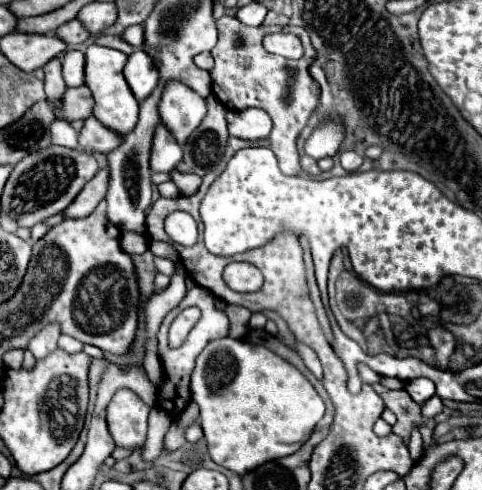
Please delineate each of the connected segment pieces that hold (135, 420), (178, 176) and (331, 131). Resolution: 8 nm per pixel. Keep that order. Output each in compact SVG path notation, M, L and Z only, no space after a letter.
M119 390L107 406L107 428L115 446L137 450L147 438L149 406L131 390Z
M175 170L175 172L171 172L171 178L173 178L173 182L177 184L177 188L183 196L195 194L197 188L201 186L201 178L195 176L195 174L181 174L181 172Z
M325 122L321 128L315 128L313 134L307 138L304 151L315 160L333 156L343 140L343 128L335 122Z

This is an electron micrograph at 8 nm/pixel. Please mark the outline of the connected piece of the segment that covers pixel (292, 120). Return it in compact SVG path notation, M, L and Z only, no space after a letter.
M223 16L217 20L217 28L219 28L219 40L215 44L215 48L211 50L211 56L215 60L211 74L211 82L213 82L213 94L229 108L229 110L245 110L245 108L261 108L265 110L271 120L273 120L273 130L267 138L259 140L259 142L247 142L247 140L239 140L239 138L229 138L227 144L227 152L225 154L235 154L241 148L247 146L267 146L275 152L277 160L279 160L279 168L283 174L289 176L297 176L301 174L301 166L299 166L299 152L295 148L295 140L299 136L299 132L303 130L303 126L307 124L307 120L311 118L311 114L317 110L319 106L319 84L311 78L309 74L309 64L313 60L313 46L303 42L305 54L299 60L287 60L283 56L275 56L269 54L263 48L263 38L269 32L289 32L301 38L301 30L299 26L245 26L241 24L237 18L231 16Z

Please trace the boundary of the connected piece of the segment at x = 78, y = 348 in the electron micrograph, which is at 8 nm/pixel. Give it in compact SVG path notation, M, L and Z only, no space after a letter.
M60 336L58 340L58 348L68 353L81 352L84 344L70 336Z

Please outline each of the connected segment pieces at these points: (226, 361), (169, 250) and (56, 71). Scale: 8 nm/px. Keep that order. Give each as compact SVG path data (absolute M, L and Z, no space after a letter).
M233 338L211 340L197 356L191 374L191 400L197 402L201 410L201 428L205 432L211 458L237 474L249 472L267 460L293 454L305 440L309 440L315 424L323 418L325 412L323 400L295 366L269 348Z
M151 240L149 250L151 250L155 256L159 256L159 258L169 258L169 260L173 260L173 262L179 260L179 254L177 254L175 248L173 248L171 244L167 244L167 242L155 242L155 240Z
M51 58L45 66L45 94L47 94L47 100L51 104L59 102L61 94L65 92L65 82L63 82L63 76L61 76L61 60L59 58Z

